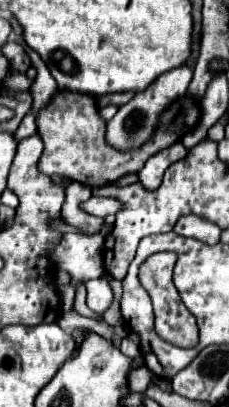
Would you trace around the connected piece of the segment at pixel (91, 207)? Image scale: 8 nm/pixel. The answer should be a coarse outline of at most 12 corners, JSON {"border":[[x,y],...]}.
{"border":[[98,198],[82,202],[86,214],[106,218],[116,214],[120,202],[112,198]]}

